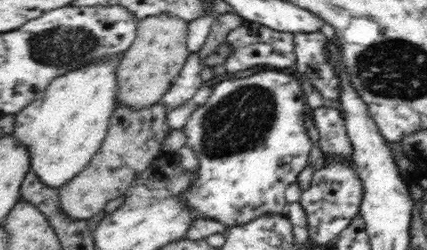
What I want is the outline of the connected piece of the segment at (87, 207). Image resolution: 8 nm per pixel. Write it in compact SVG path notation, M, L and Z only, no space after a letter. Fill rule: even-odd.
M161 101L143 109L129 109L124 105L115 108L99 151L81 173L58 188L61 208L65 214L72 219L89 220L89 217L97 215L111 199L127 192L139 171L148 168L149 161L153 161L162 154L161 144L171 131L166 122L167 112L169 111ZM135 161L141 161L141 165Z

